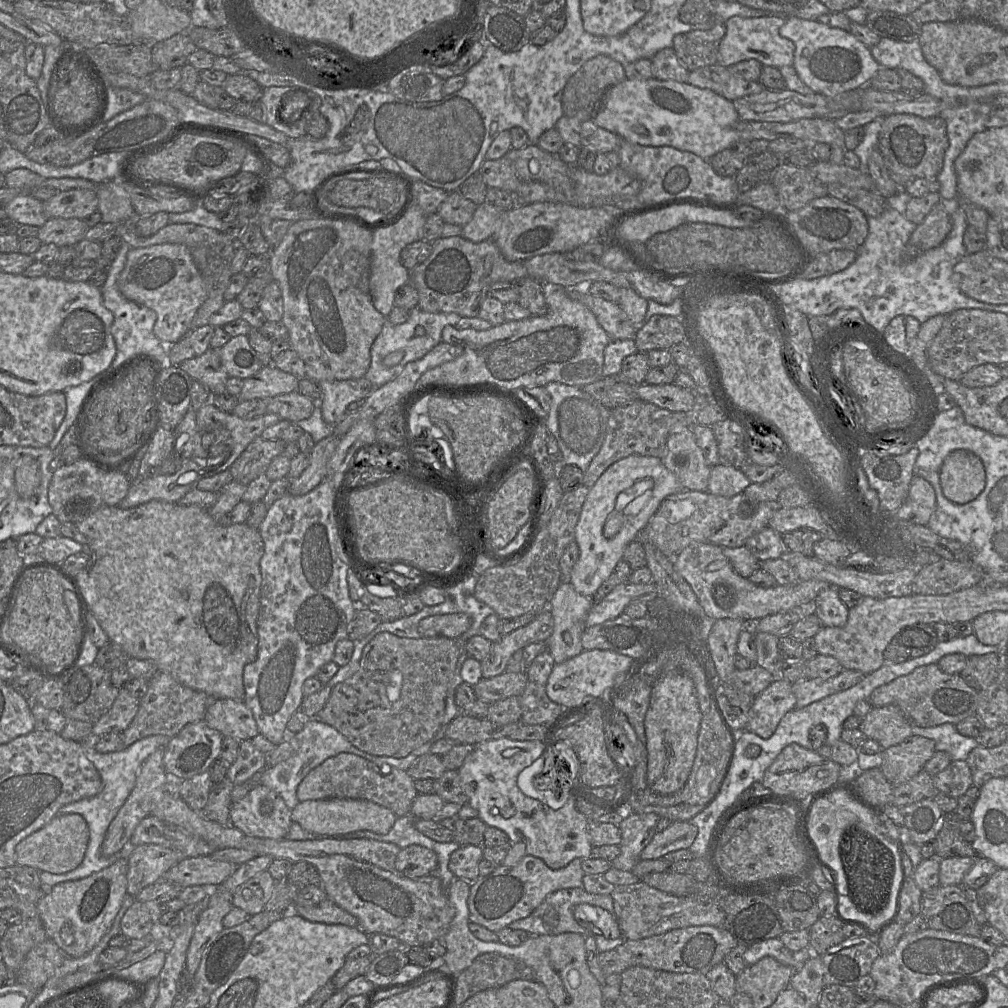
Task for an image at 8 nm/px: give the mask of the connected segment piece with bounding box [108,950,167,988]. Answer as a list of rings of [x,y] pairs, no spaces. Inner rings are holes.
[[[157,950],[153,954],[151,954],[149,957],[133,964],[132,966],[116,971],[115,974],[113,974],[113,976],[108,979],[114,979],[117,981],[127,982],[133,985],[134,987],[138,988],[144,982],[147,982],[159,976],[160,971],[164,967],[166,956],[167,956],[167,953],[165,951]]]

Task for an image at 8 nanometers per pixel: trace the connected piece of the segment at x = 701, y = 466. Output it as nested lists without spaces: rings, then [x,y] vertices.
[[[675,425],[668,437],[663,464],[679,480],[684,490],[706,491],[711,467],[706,464],[702,450],[696,444],[692,425]]]

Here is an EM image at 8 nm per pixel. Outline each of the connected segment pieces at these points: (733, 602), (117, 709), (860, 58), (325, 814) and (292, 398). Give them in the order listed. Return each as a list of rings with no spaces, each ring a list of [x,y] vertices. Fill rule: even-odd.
[[[692,543],[673,557],[676,571],[688,582],[700,605],[704,610],[704,616],[712,620],[722,618],[741,619],[748,623],[779,612],[787,612],[790,609],[815,601],[817,595],[831,585],[821,580],[798,581],[795,584],[775,585],[774,587],[760,587],[752,583],[748,578],[739,575],[732,567],[729,560],[722,552],[722,547],[707,543]]]
[[[123,688],[119,690],[111,708],[92,726],[92,736],[99,738],[112,731],[124,731],[135,717],[141,699],[137,699]]]
[[[786,16],[780,35],[795,44],[794,63],[799,78],[815,93],[834,97],[866,86],[880,69],[871,49],[850,31],[830,27],[819,20]]]
[[[331,798],[299,802],[291,812],[291,819],[304,830],[317,836],[328,837],[368,830],[387,834],[397,816],[390,809],[364,799]]]
[[[293,391],[280,394],[268,401],[267,413],[276,414],[281,419],[296,423],[309,418],[315,408],[315,402],[310,398]]]

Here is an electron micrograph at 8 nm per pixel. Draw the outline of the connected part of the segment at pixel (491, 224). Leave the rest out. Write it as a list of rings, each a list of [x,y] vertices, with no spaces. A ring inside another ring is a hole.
[[[489,202],[477,206],[471,220],[462,226],[461,236],[474,243],[492,239],[498,221],[506,210]]]

